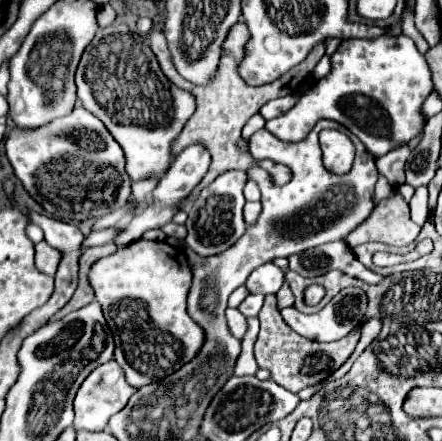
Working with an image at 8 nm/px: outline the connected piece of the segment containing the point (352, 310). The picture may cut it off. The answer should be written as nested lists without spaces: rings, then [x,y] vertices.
[[[347,287],[347,289],[339,291],[319,313],[305,315],[305,313],[299,313],[295,307],[287,307],[287,309],[281,309],[281,315],[283,315],[285,323],[295,333],[299,333],[299,335],[303,335],[307,339],[335,341],[335,339],[341,339],[347,333],[351,333],[357,325],[361,325],[361,321],[365,317],[365,311],[367,311],[367,297],[365,297],[365,293],[361,289],[357,289],[357,287]]]

